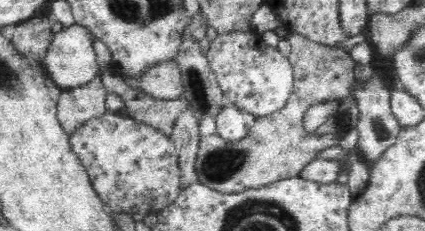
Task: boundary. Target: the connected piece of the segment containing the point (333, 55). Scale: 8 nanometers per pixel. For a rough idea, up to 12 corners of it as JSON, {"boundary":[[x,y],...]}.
{"boundary":[[289,32],[292,94],[242,140],[200,138],[195,171],[230,194],[298,177],[338,134],[312,105],[352,94],[346,49]]}

